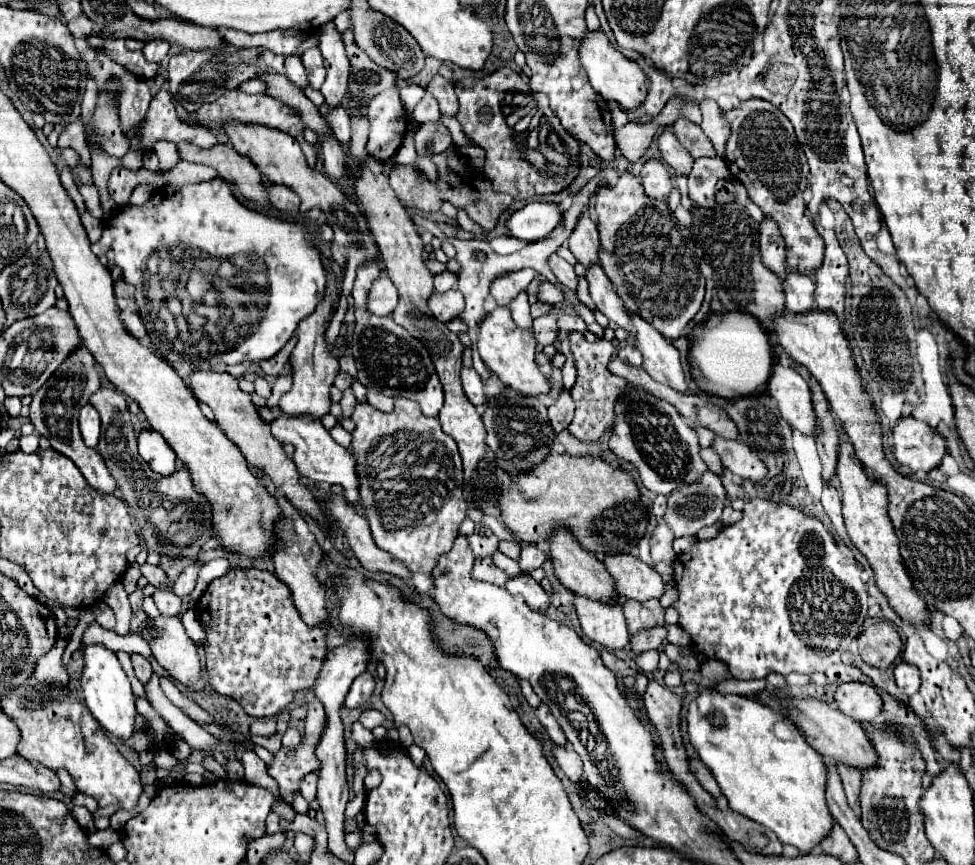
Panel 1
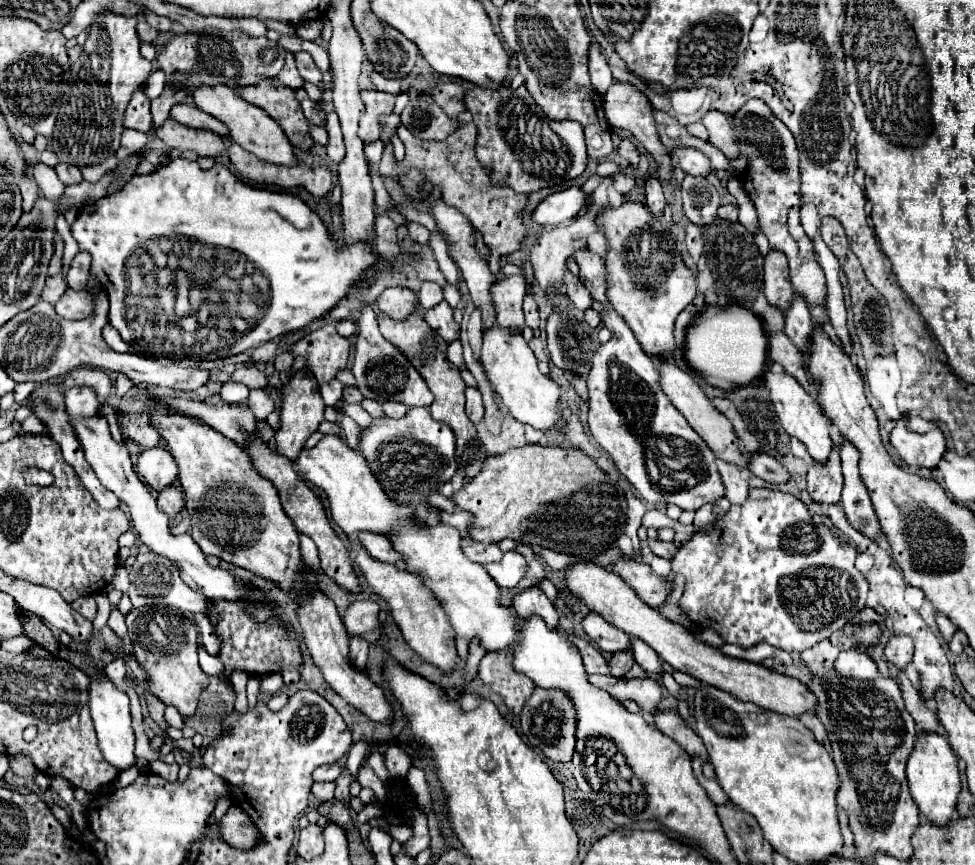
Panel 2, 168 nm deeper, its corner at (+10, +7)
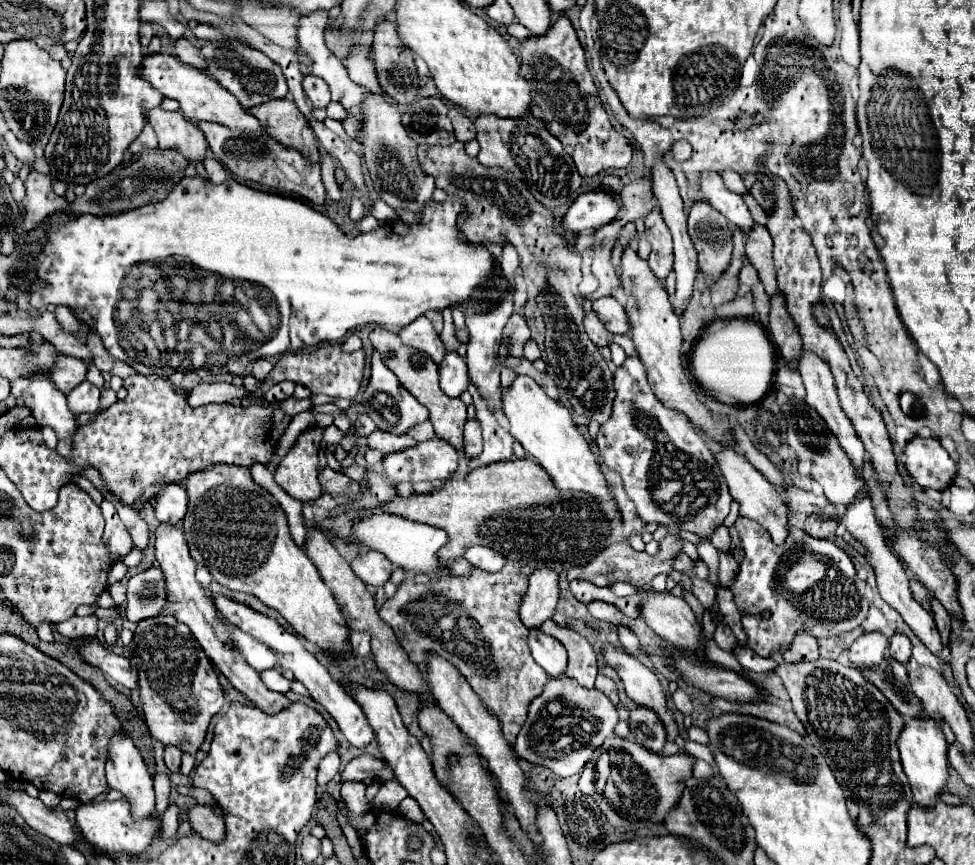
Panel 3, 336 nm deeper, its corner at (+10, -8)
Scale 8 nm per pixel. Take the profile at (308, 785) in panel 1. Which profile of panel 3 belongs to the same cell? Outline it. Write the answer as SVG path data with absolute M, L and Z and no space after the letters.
M372 755L354 757L342 771L342 781L366 781L366 779L394 779L384 759Z

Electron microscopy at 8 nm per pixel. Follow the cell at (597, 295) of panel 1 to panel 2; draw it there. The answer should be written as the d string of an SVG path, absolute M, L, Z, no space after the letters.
M606 304L602 324L614 336L596 350L592 372L586 380L590 390L588 426L592 436L646 502L656 506L676 504L680 510L698 510L704 504L716 504L726 494L716 456L712 456L712 450L662 392L660 374L652 358L644 354L628 324L612 312L610 304Z

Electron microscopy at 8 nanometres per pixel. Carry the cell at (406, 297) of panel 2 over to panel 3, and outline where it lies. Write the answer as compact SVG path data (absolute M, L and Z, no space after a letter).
M424 315L420 319L416 319L416 323L410 323L408 327L400 329L398 337L402 339L404 345L428 353L436 363L440 363L444 357L444 351L446 351L444 343L442 343L440 335L434 331L432 323Z

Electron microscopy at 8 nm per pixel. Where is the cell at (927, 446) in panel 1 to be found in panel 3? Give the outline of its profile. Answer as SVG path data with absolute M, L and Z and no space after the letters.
M914 437L904 447L906 471L922 487L946 489L956 477L956 463L938 439Z

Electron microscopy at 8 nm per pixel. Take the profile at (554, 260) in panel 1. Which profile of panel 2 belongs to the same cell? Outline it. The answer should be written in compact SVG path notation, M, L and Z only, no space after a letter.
M570 272L564 276L564 286L566 286L566 294L568 298L574 302L574 306L578 310L588 310L592 308L592 296L590 292L584 288L584 284L580 284L580 280L576 276L572 276Z

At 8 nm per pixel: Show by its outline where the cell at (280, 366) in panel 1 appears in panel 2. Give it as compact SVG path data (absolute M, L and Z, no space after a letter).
M272 340L272 342L266 342L266 344L260 344L258 348L254 348L252 352L252 358L254 362L272 362L274 356L276 356L276 348L278 344Z

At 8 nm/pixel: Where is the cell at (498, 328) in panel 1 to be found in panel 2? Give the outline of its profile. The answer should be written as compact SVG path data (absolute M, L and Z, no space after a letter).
M500 326L484 332L482 362L492 388L496 390L496 394L502 398L508 412L518 422L528 424L534 430L542 430L544 434L550 432L564 434L564 418L558 412L560 386L552 378L540 374L538 362L532 350L528 348L528 342L522 338L522 334L510 334Z

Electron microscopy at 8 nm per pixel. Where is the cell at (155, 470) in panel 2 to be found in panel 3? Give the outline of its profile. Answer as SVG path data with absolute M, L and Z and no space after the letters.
M164 483L154 497L154 513L158 521L178 523L186 513L186 489L180 483Z

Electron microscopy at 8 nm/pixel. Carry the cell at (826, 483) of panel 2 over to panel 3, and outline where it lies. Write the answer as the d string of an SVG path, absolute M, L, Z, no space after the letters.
M810 515L810 517L806 519L804 531L810 533L812 537L824 539L824 537L828 537L828 535L834 535L834 533L836 533L836 527L838 527L838 521L832 519L832 517L830 517L830 519L824 519L824 517L820 517L820 515Z

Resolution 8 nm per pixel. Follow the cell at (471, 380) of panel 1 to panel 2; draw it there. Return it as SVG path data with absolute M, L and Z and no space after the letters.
M466 388L466 414L472 420L472 424L482 422L484 418L484 404L482 404L482 396L476 388Z

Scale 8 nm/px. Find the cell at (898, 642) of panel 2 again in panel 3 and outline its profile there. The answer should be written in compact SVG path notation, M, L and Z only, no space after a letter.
M894 635L892 639L890 639L890 647L888 647L888 653L890 653L890 657L894 657L898 663L902 663L902 665L906 665L908 663L908 659L910 659L910 639L906 637L906 635Z

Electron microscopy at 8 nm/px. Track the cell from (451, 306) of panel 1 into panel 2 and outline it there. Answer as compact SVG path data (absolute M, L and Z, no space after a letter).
M442 300L438 306L434 306L432 310L428 310L428 312L424 314L424 320L428 322L428 326L430 326L438 336L442 336L442 340L444 340L446 344L458 340L458 336L460 336L460 326L454 322L454 318L452 318L452 308L450 308L450 304L448 304L446 300Z

